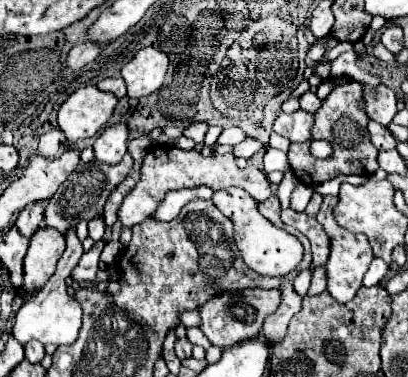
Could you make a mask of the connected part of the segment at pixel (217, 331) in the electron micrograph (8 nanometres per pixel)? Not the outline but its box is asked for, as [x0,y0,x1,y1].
[199,287,279,349]

